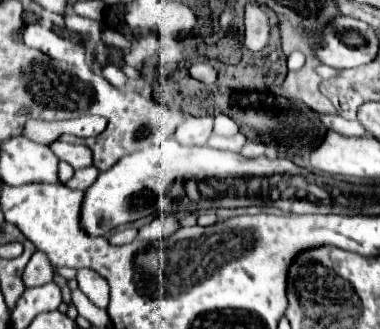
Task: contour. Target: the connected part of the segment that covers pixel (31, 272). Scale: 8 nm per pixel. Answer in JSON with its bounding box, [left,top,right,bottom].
[22,252,54,288]

